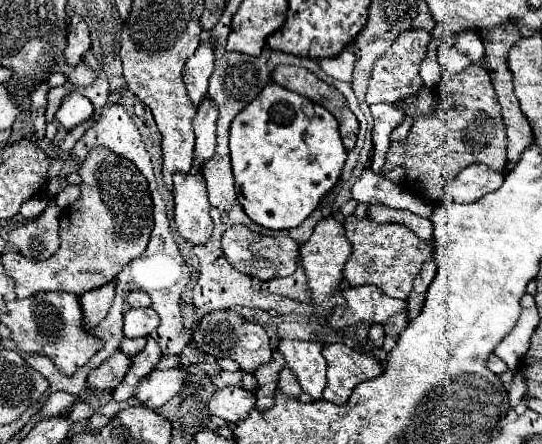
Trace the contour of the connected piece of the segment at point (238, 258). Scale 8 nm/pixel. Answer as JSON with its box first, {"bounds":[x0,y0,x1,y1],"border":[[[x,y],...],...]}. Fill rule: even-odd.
{"bounds":[221,225,299,281],"border":[[[235,225],[229,227],[223,233],[221,239],[221,249],[227,257],[227,261],[241,273],[249,277],[257,277],[261,281],[275,279],[275,277],[287,277],[295,273],[297,261],[299,261],[299,245],[291,237],[267,237],[249,231],[245,225]]]}

